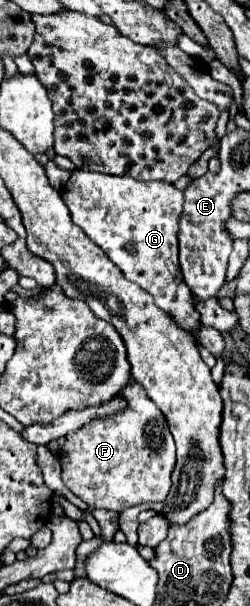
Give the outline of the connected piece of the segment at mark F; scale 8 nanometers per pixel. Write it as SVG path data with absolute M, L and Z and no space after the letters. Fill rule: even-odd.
M129 382L119 396L127 400L125 410L113 416L93 418L89 424L71 432L59 454L63 484L89 506L115 512L143 502L165 500L175 466L173 436L165 416L145 394L145 388Z

